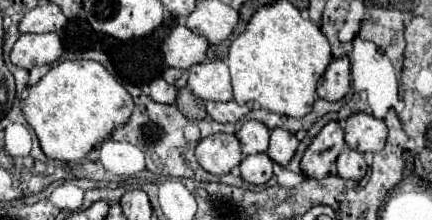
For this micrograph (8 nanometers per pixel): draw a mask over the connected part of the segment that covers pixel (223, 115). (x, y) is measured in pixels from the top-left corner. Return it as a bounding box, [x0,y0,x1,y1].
[207,100,249,124]

